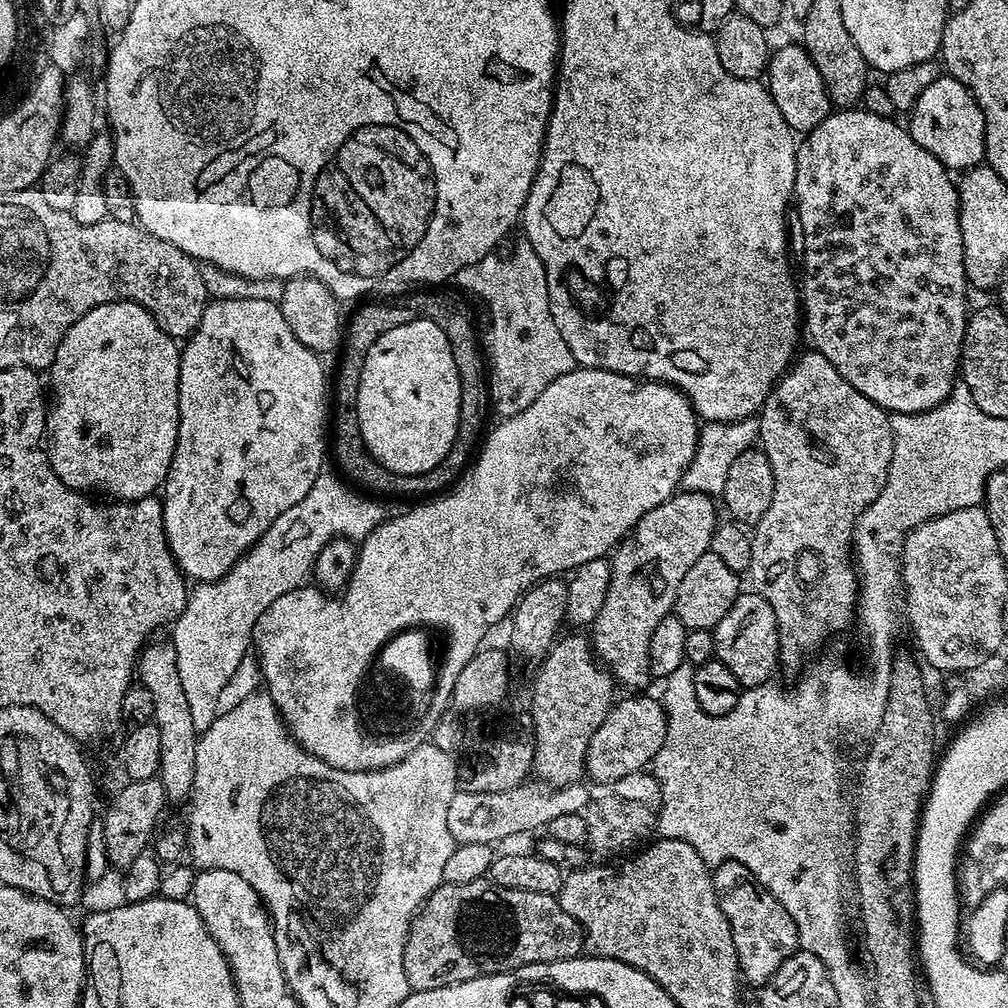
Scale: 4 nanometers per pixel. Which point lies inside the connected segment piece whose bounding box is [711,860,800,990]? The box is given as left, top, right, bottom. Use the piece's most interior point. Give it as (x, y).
(764, 935)

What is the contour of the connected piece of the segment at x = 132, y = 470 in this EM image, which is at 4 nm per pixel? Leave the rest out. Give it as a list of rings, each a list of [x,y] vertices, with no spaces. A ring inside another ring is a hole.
[[[133,300],[106,302],[102,306],[94,306],[94,310],[82,314],[82,318],[78,318],[78,322],[74,322],[74,326],[70,326],[70,330],[66,330],[50,369],[50,375],[52,375],[50,392],[51,395],[52,392],[56,395],[56,409],[53,407],[49,411],[46,425],[46,432],[50,437],[48,461],[52,463],[54,474],[58,474],[58,478],[62,478],[62,482],[66,486],[75,488],[85,494],[105,492],[108,495],[105,497],[111,498],[116,502],[135,502],[159,493],[163,489],[164,480],[168,476],[168,471],[174,458],[176,443],[178,442],[181,351],[181,345],[173,337],[165,334],[162,326],[158,326],[155,318],[140,304],[134,303]]]

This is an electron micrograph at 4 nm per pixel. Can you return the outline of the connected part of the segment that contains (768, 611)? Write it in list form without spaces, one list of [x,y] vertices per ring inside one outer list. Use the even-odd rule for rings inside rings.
[[[755,590],[741,591],[740,597],[730,606],[726,618],[718,622],[712,632],[715,659],[720,660],[738,678],[741,689],[753,688],[759,684],[767,684],[773,679],[772,671],[777,671],[780,662],[780,631],[774,618],[774,610],[766,598],[762,598]]]

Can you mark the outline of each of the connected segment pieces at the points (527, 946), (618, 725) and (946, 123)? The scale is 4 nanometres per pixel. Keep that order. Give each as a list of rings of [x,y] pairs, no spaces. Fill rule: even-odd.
[[[481,878],[465,884],[443,883],[428,895],[428,900],[412,919],[412,925],[408,931],[406,950],[404,951],[404,969],[406,970],[409,989],[414,992],[425,992],[426,990],[438,990],[442,986],[450,986],[458,982],[466,982],[470,978],[489,976],[495,972],[517,972],[522,966],[530,966],[531,964],[549,964],[559,960],[573,960],[574,957],[581,955],[583,948],[583,928],[580,927],[580,924],[574,918],[570,918],[570,914],[566,914],[566,910],[562,910],[562,906],[556,896],[534,894],[530,890],[506,890],[505,888],[499,888],[497,884],[492,883],[487,878]]]
[[[628,694],[625,700],[617,699],[606,714],[606,722],[594,730],[590,746],[586,750],[584,770],[589,781],[597,785],[622,781],[628,774],[643,772],[655,761],[658,750],[667,744],[668,719],[664,705],[648,694]],[[648,764],[648,765],[647,765]],[[592,779],[592,780],[591,780]]]
[[[940,75],[937,80],[930,82],[930,86],[926,86],[926,90],[922,90],[922,94],[918,94],[918,102],[914,102],[906,127],[922,150],[930,150],[930,154],[934,154],[934,158],[938,158],[938,162],[953,173],[963,174],[969,168],[985,163],[986,126],[982,110],[971,90],[953,76]]]

